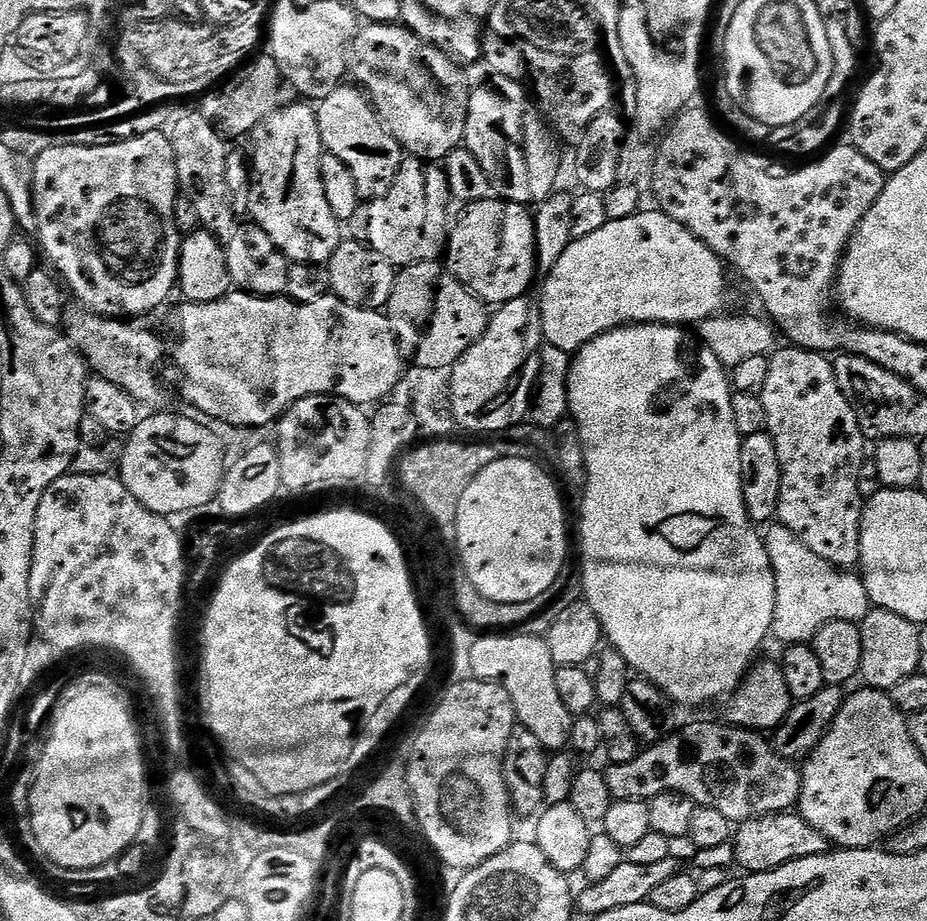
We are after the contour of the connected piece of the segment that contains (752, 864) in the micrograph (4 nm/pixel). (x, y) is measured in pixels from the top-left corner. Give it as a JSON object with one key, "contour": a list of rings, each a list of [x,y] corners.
{"contour":[[[795,811],[775,812],[772,816],[759,816],[753,820],[745,820],[734,832],[736,846],[736,864],[745,873],[769,872],[786,862],[794,862],[798,858],[820,856],[829,851],[830,841],[814,826],[810,826]]]}

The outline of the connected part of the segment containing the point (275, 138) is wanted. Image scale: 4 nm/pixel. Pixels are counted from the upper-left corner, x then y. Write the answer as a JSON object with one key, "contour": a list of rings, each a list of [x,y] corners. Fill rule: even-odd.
{"contour":[[[308,102],[296,103],[300,104],[288,104],[269,116],[267,113],[255,130],[256,145],[252,148],[252,156],[250,152],[250,216],[259,228],[270,234],[270,242],[274,242],[274,246],[278,246],[278,250],[283,256],[287,256],[289,261],[327,265],[334,250],[338,250],[340,245],[342,222],[336,217],[334,210],[330,210],[330,202],[326,202],[326,190],[322,186],[320,159],[326,153],[322,134],[318,134],[316,109]]]}

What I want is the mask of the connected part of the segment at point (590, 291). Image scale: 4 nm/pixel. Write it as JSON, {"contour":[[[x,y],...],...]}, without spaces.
{"contour":[[[641,210],[630,218],[608,219],[606,226],[602,226],[602,230],[598,230],[597,233],[590,234],[586,238],[573,240],[570,246],[566,246],[562,258],[558,260],[553,268],[547,271],[545,276],[548,277],[544,280],[540,296],[538,295],[542,330],[547,344],[558,346],[558,350],[566,350],[570,354],[575,354],[594,338],[612,332],[616,328],[626,328],[630,324],[674,324],[677,326],[692,324],[692,326],[698,326],[703,320],[709,320],[710,317],[721,315],[725,311],[724,299],[728,296],[729,273],[726,271],[724,261],[718,259],[714,254],[714,250],[710,250],[710,246],[706,246],[706,242],[694,238],[694,234],[690,234],[690,230],[686,230],[686,226],[682,226],[682,222],[674,222],[674,218],[670,218],[662,211],[651,211]]]}

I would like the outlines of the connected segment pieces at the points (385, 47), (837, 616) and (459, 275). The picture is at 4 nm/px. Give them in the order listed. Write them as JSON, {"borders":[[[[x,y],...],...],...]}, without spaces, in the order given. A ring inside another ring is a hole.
{"borders":[[[[365,23],[352,39],[350,49],[350,76],[372,102],[388,133],[398,141],[409,157],[425,162],[443,161],[450,150],[464,144],[468,117],[470,83],[464,77],[465,69],[457,61],[432,44],[418,38],[409,28],[399,23]]],[[[773,523],[763,537],[776,582],[772,636],[780,639],[781,645],[809,643],[829,622],[845,620],[855,624],[868,617],[870,601],[866,586],[855,571],[839,568],[826,562],[826,558],[818,558],[818,554],[814,554],[814,550],[810,550],[810,546],[806,546],[806,542],[785,524]]],[[[503,198],[474,202],[455,217],[448,233],[446,267],[465,288],[489,306],[499,306],[529,291],[538,273],[536,222],[523,204]]]]}

